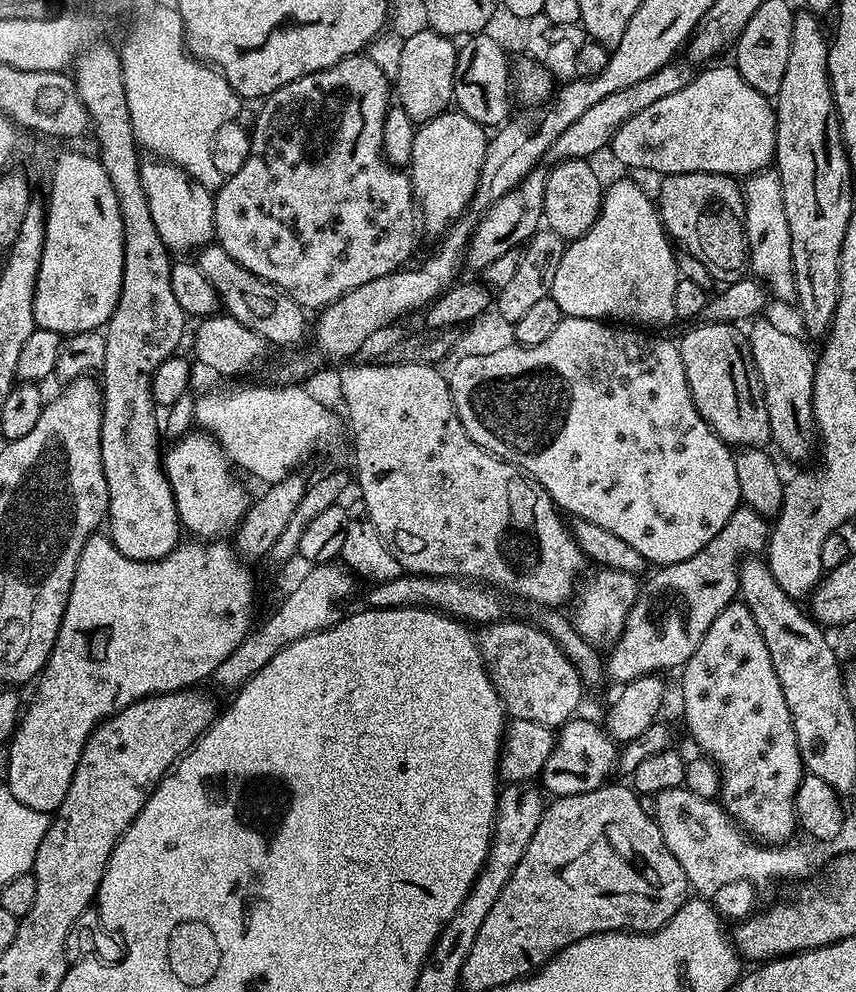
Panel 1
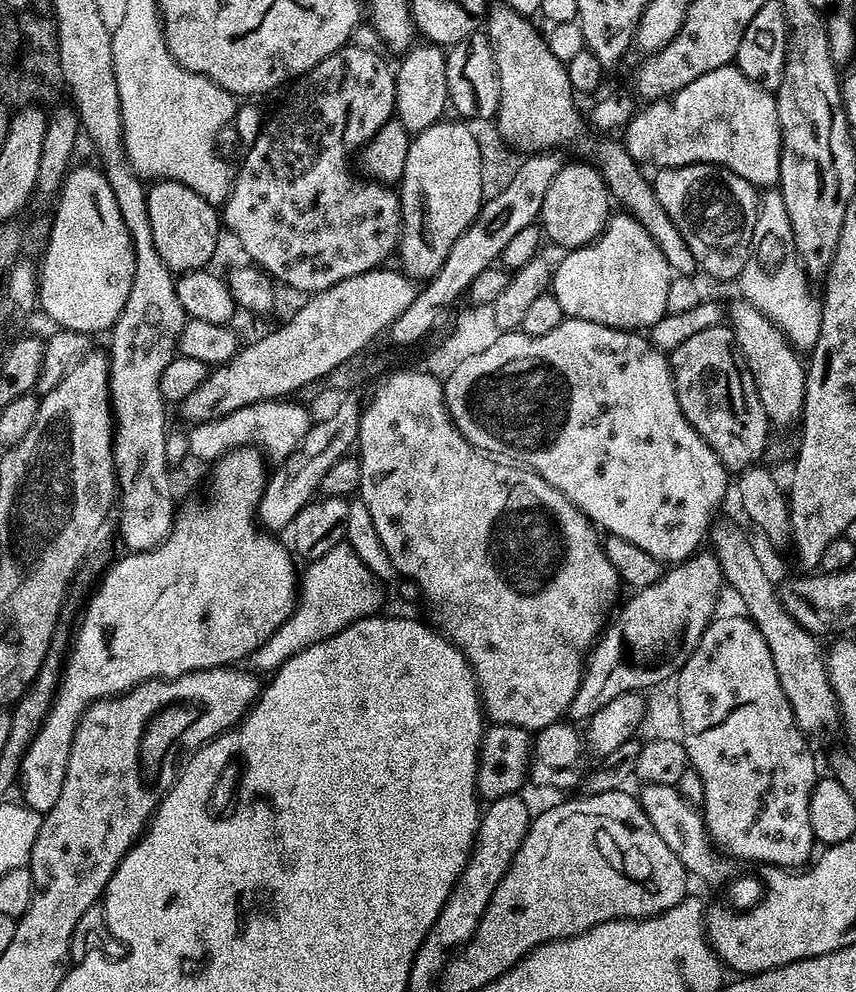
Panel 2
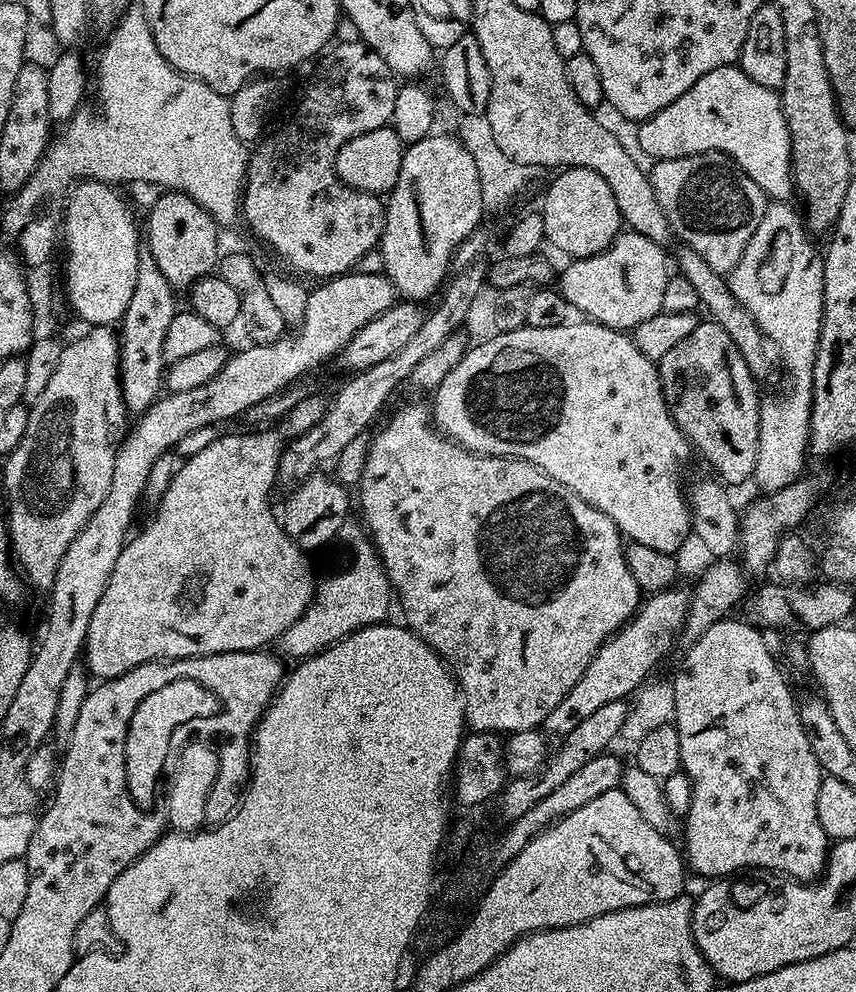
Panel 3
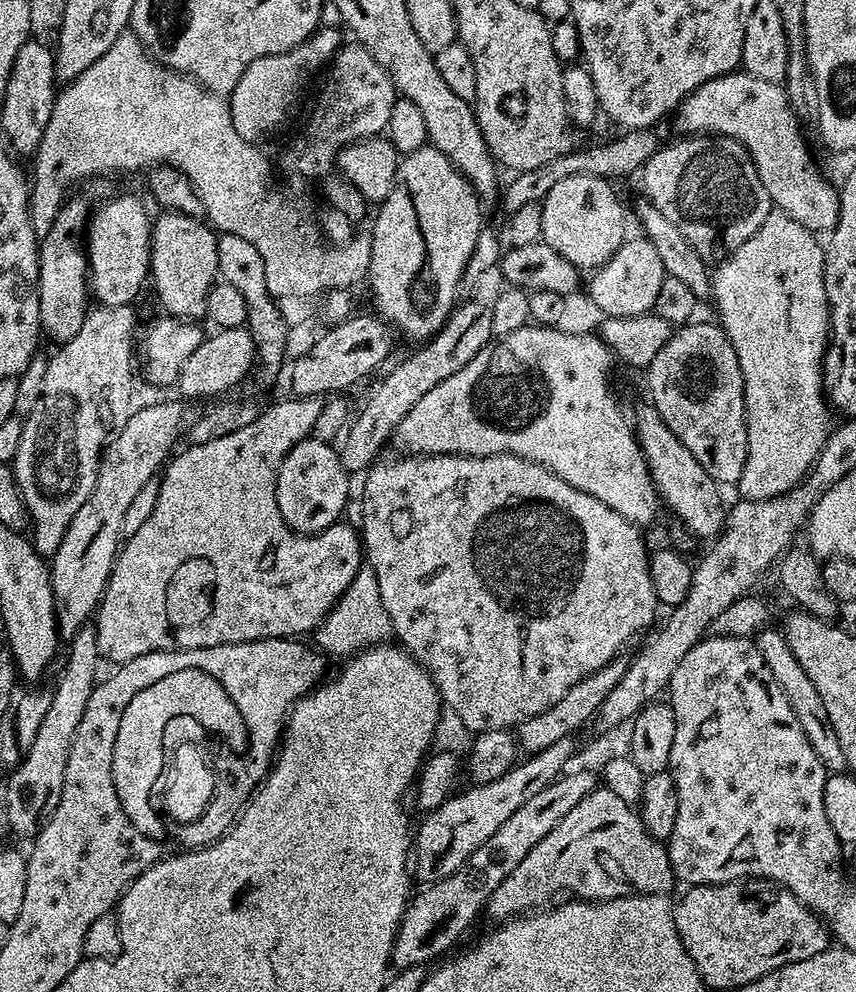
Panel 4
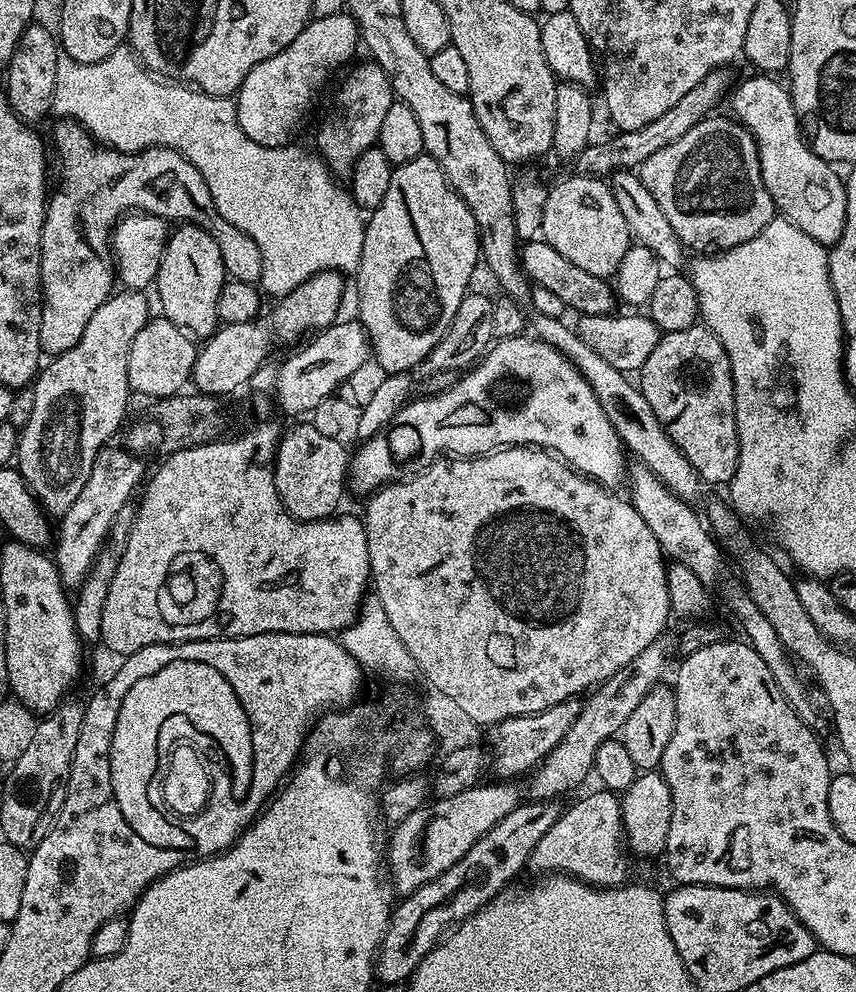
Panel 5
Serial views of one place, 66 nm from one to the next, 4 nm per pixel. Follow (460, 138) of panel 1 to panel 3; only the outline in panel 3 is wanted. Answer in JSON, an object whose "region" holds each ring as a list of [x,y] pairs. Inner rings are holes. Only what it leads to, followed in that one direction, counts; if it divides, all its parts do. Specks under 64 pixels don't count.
{"region":[[[433,134],[422,138],[422,142],[407,145],[402,158],[402,170],[398,173],[398,182],[394,190],[386,196],[384,233],[378,245],[384,263],[383,275],[388,277],[388,281],[396,289],[399,299],[404,302],[424,302],[420,300],[428,300],[432,295],[435,297],[449,279],[448,267],[453,267],[460,243],[479,229],[476,227],[485,216],[478,167],[463,142],[453,135],[450,137]]]}

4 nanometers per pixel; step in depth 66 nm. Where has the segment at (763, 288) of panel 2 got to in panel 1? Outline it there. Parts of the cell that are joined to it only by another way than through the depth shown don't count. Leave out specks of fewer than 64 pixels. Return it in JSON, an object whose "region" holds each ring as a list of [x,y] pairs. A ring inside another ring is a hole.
{"region":[[[775,170],[755,173],[747,177],[742,191],[746,210],[748,262],[751,275],[763,282],[773,297],[795,297],[796,287],[794,286],[792,255],[790,254],[790,226],[786,226],[786,210],[782,206],[780,175]]]}

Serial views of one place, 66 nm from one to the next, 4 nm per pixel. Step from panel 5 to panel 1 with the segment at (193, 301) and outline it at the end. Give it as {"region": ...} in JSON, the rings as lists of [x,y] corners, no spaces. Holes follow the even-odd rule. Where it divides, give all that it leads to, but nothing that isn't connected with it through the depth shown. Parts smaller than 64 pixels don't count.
{"region":[[[148,158],[140,164],[140,181],[142,190],[146,190],[146,202],[150,202],[150,215],[154,218],[154,227],[158,229],[158,238],[162,238],[169,253],[192,254],[213,243],[216,201],[210,189],[186,174],[183,168],[159,158]]]}

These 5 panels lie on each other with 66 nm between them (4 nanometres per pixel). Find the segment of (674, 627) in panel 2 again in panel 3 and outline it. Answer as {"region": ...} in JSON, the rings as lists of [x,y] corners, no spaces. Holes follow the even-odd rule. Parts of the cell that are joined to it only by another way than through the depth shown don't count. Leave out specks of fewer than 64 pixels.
{"region":[[[673,586],[661,592],[651,593],[636,609],[631,620],[618,629],[615,636],[596,651],[590,666],[586,666],[586,674],[574,682],[570,694],[546,714],[542,728],[549,737],[563,738],[575,730],[590,714],[595,714],[606,702],[624,700],[631,697],[649,679],[648,675],[664,660],[664,655],[678,640],[684,627],[684,619],[688,613],[689,589]]]}

